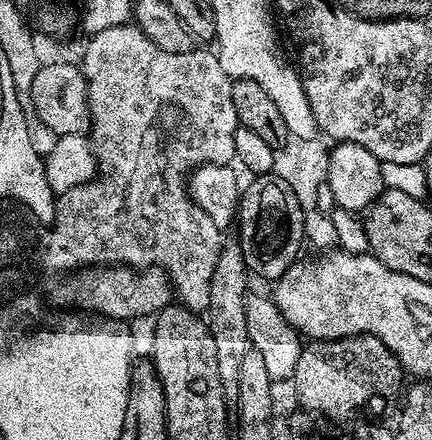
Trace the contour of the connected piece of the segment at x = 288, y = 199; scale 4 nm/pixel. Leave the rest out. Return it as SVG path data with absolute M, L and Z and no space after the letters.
M259 177L251 188L239 197L237 212L237 242L243 250L244 265L252 276L260 275L270 281L279 280L298 258L299 245L304 243L305 224L302 207L296 193L276 177Z

